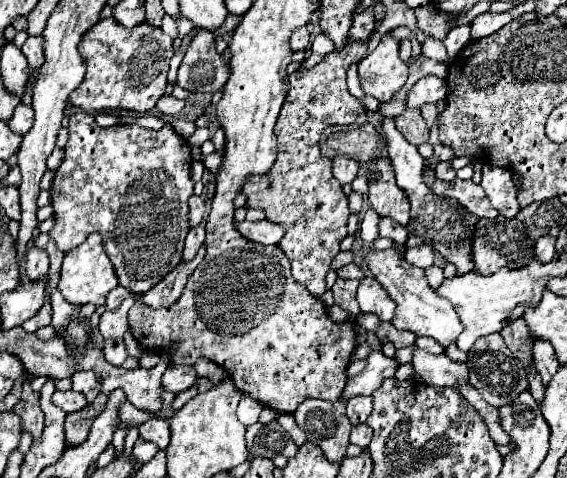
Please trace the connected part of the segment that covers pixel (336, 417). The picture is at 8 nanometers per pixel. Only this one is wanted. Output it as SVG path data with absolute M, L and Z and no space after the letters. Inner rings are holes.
M307 398L293 414L297 426L307 434L307 440L317 444L333 462L339 462L345 456L349 432L353 428L346 416L346 404L345 398L339 398L337 402Z

